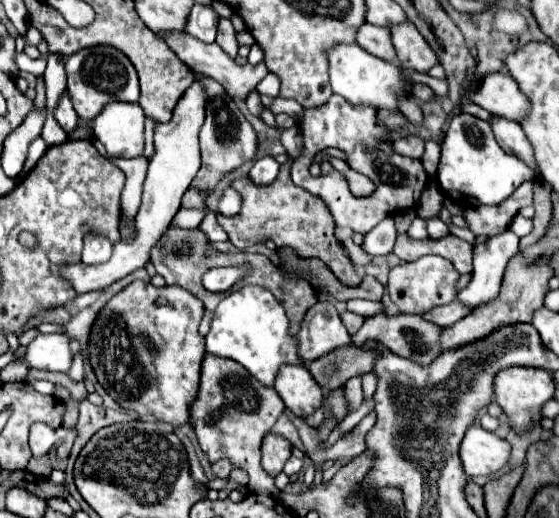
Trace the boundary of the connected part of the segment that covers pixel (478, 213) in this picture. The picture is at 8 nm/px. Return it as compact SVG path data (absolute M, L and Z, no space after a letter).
M523 183L523 187L519 187L515 195L511 195L511 199L507 199L507 203L501 203L499 207L479 205L465 209L463 219L475 235L499 235L509 229L513 215L517 215L521 207L531 205L531 201L533 201L533 183Z

